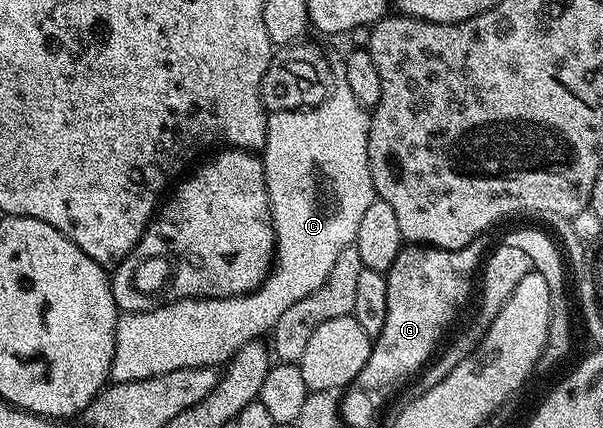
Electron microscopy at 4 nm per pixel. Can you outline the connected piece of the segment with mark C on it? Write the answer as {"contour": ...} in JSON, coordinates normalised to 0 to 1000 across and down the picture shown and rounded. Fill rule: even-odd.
{"contour":[[[569,194],[559,196],[531,245],[444,264],[434,374],[458,551],[458,589],[444,650],[420,685],[396,694],[308,694],[260,710],[240,731],[201,729],[192,745],[192,808],[182,874],[187,893],[249,886],[302,857],[370,855],[383,846],[403,806],[449,780],[454,755],[486,708],[521,689],[541,661],[541,643],[547,643],[562,591],[587,570],[607,484],[627,467],[610,379],[612,280],[612,257],[594,241],[580,203]]]}

